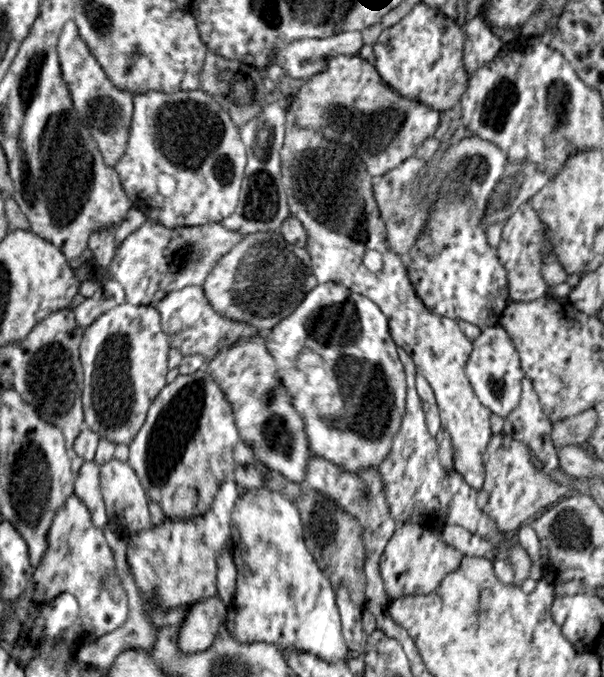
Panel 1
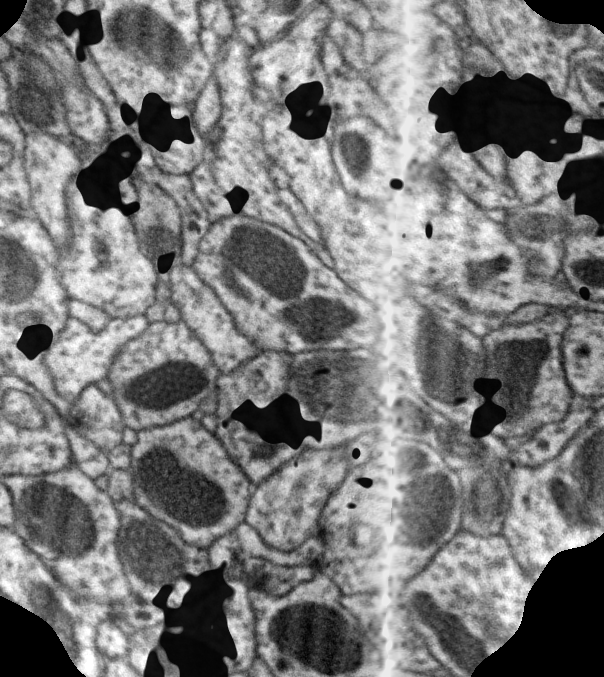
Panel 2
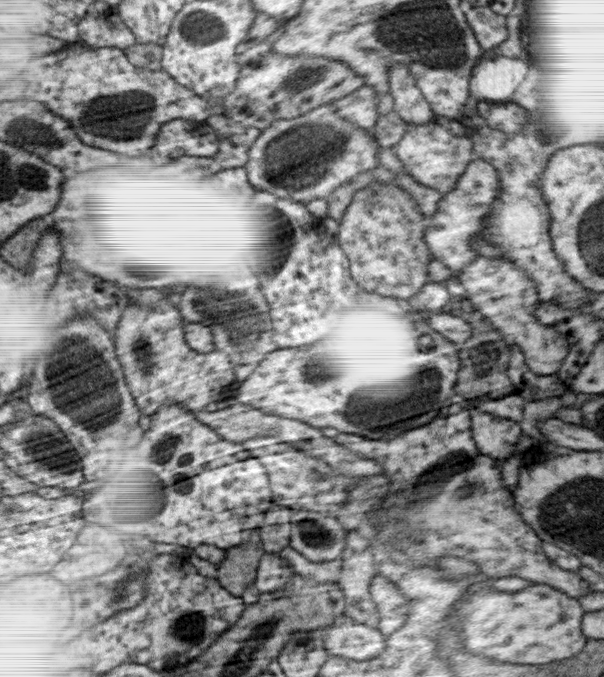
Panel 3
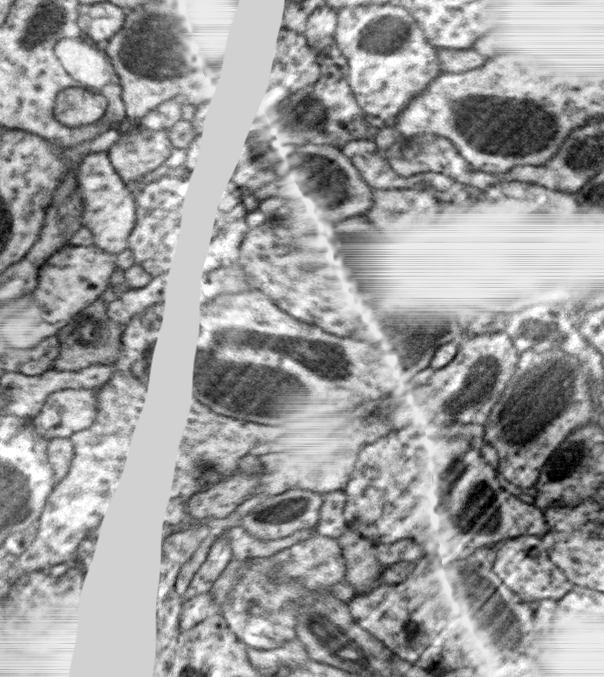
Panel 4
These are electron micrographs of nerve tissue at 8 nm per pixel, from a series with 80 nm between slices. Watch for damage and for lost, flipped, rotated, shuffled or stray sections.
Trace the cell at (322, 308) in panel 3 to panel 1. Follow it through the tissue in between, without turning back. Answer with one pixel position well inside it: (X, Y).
(191, 324)

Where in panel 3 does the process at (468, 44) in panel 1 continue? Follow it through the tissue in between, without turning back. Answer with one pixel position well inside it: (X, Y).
(176, 483)

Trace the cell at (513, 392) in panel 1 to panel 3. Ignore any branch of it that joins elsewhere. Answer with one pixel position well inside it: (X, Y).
(315, 537)

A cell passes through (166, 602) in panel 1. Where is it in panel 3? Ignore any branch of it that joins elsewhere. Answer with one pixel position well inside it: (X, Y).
(448, 233)

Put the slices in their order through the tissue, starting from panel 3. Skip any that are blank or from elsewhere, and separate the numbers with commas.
3, 4, 2, 1

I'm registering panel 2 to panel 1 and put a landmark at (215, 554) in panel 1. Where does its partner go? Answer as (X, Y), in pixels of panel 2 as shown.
(93, 324)

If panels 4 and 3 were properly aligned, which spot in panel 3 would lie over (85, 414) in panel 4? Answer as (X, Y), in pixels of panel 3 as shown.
(489, 444)

